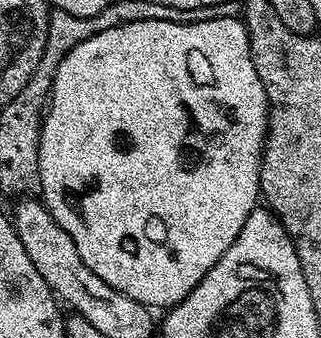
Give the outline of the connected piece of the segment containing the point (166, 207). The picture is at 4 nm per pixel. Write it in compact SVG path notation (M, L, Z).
M240 18L212 19L198 23L171 21L135 21L115 29L103 29L87 41L79 41L63 61L53 78L53 89L47 104L45 124L41 126L39 145L40 198L55 217L59 229L75 241L75 249L91 269L103 277L111 289L119 289L131 301L139 301L150 309L168 309L181 303L203 281L215 261L231 249L231 241L239 237L239 229L259 205L261 193L261 154L265 152L265 137L269 130L269 98L255 73L249 52L249 34Z

